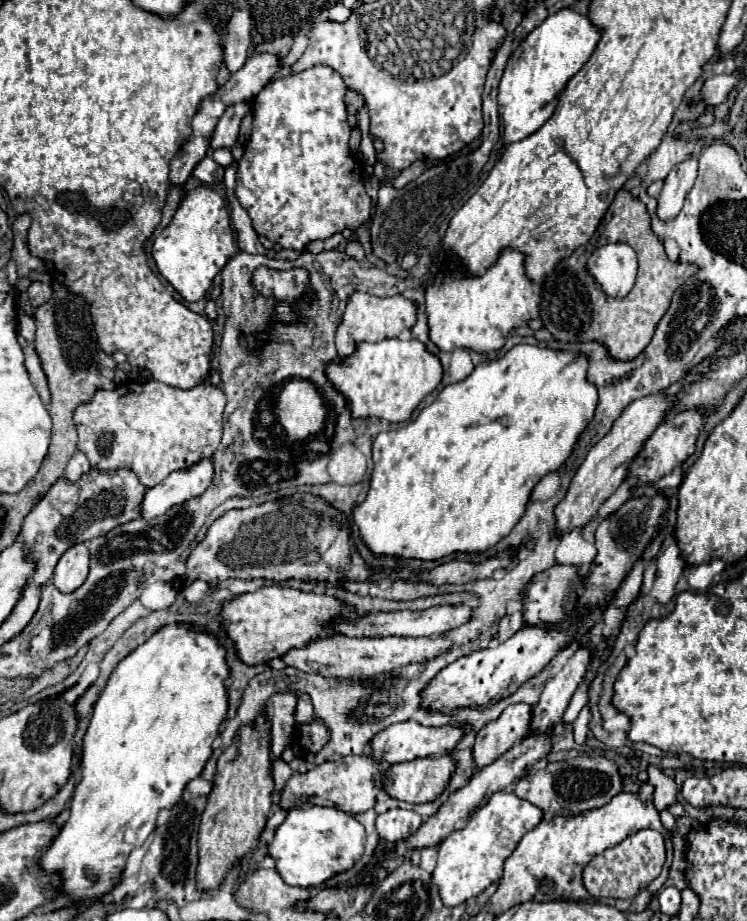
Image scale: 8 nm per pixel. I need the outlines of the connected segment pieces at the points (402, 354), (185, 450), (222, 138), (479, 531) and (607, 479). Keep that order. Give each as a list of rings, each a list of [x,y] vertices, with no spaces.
[[[388,338],[374,344],[356,344],[352,356],[326,364],[326,376],[332,388],[346,398],[352,418],[374,416],[390,424],[398,424],[408,420],[420,400],[440,384],[442,364],[414,338]]]
[[[128,380],[124,384],[118,384],[114,390],[98,390],[90,402],[84,402],[76,408],[74,422],[78,428],[78,450],[86,454],[92,468],[100,472],[130,468],[138,476],[140,484],[152,488],[160,484],[170,472],[190,468],[192,464],[198,464],[216,452],[222,440],[224,406],[224,392],[210,384],[200,384],[194,390],[180,390],[156,380],[150,380],[146,384]]]
[[[244,102],[240,104],[232,104],[226,108],[226,112],[222,114],[222,118],[218,120],[218,126],[216,126],[216,132],[212,134],[212,140],[210,140],[210,146],[212,148],[232,148],[234,142],[238,140],[238,128],[240,128],[240,122],[242,118],[250,112],[250,104],[246,106]]]
[[[518,344],[506,356],[494,360],[494,362],[484,362],[474,368],[474,372],[456,384],[448,384],[436,400],[426,406],[416,420],[408,422],[400,430],[388,430],[382,432],[374,438],[372,454],[374,454],[374,470],[372,470],[372,484],[366,494],[366,500],[360,502],[354,508],[354,524],[358,526],[360,538],[366,544],[366,548],[374,556],[390,556],[390,558],[416,558],[416,560],[440,560],[450,554],[484,554],[488,548],[496,546],[504,536],[510,534],[510,530],[518,524],[520,516],[526,510],[530,490],[536,486],[536,482],[550,474],[556,472],[566,458],[570,456],[576,438],[582,434],[582,430],[588,426],[588,422],[594,416],[594,408],[598,404],[598,392],[596,388],[586,380],[586,358],[578,356],[576,352],[556,352],[548,348],[538,348],[530,344]]]
[[[690,374],[684,382],[670,386],[666,390],[666,394],[654,394],[654,396],[640,398],[640,400],[632,402],[622,412],[622,416],[616,420],[612,430],[588,452],[586,460],[582,462],[582,466],[574,474],[574,478],[566,490],[566,496],[556,504],[556,508],[554,508],[554,518],[556,518],[554,536],[564,536],[564,534],[572,532],[574,528],[584,528],[598,514],[598,508],[602,506],[602,502],[610,494],[614,494],[616,488],[626,478],[626,470],[628,470],[632,458],[638,454],[638,450],[648,440],[648,436],[656,430],[656,426],[664,420],[666,408],[672,404],[680,386],[690,382],[690,380],[696,380],[696,378],[698,378],[698,374]]]

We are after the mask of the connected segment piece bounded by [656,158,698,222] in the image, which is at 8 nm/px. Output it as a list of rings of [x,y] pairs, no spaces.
[[[690,158],[682,164],[676,164],[676,168],[672,168],[672,172],[666,176],[664,188],[658,196],[658,208],[656,208],[656,214],[662,222],[674,220],[680,214],[682,202],[690,192],[690,188],[694,186],[696,168],[698,168],[696,158]]]

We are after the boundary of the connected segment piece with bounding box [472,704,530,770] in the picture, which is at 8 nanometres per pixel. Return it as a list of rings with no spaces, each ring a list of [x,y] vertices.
[[[512,704],[508,706],[498,720],[486,724],[478,734],[472,748],[474,768],[480,770],[494,760],[498,760],[514,742],[520,742],[528,734],[530,724],[530,706],[528,704]]]

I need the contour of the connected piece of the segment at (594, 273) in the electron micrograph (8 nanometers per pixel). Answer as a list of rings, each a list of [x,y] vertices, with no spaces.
[[[624,242],[600,246],[586,262],[586,272],[612,298],[624,298],[632,290],[636,270],[636,252]]]

